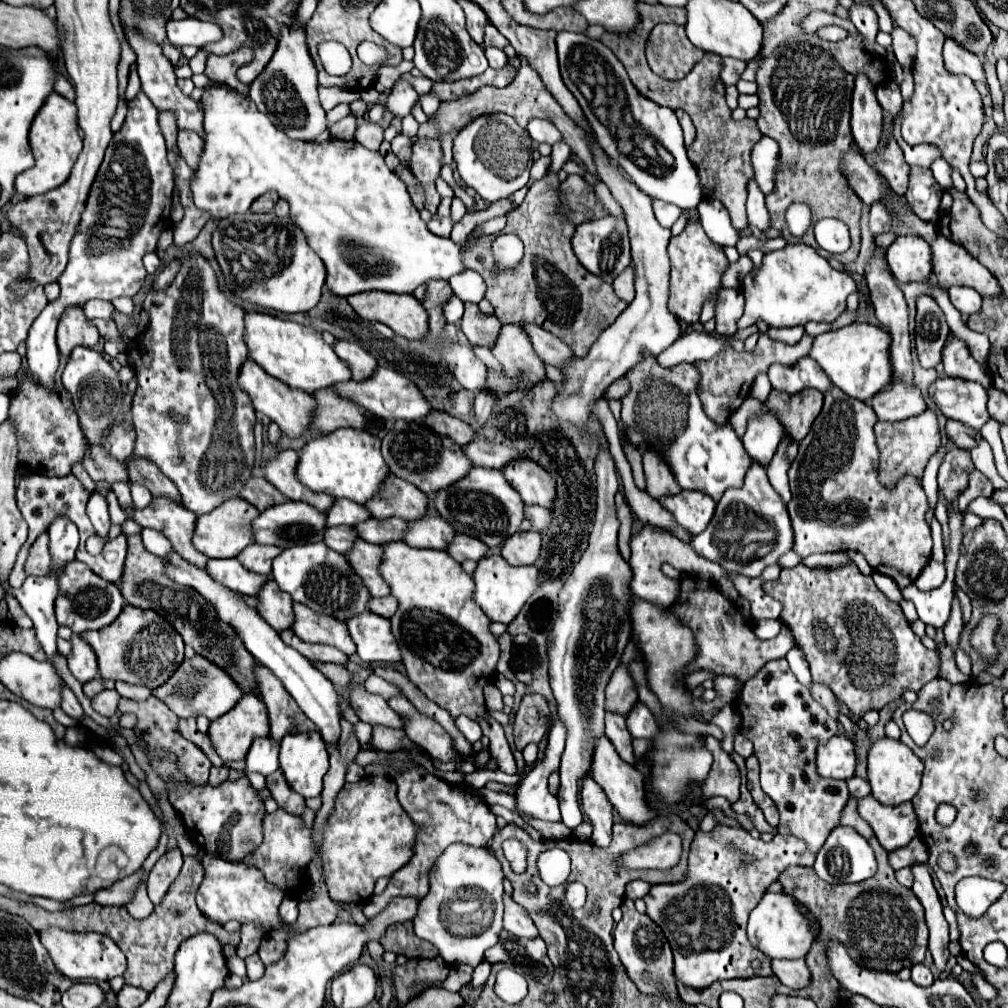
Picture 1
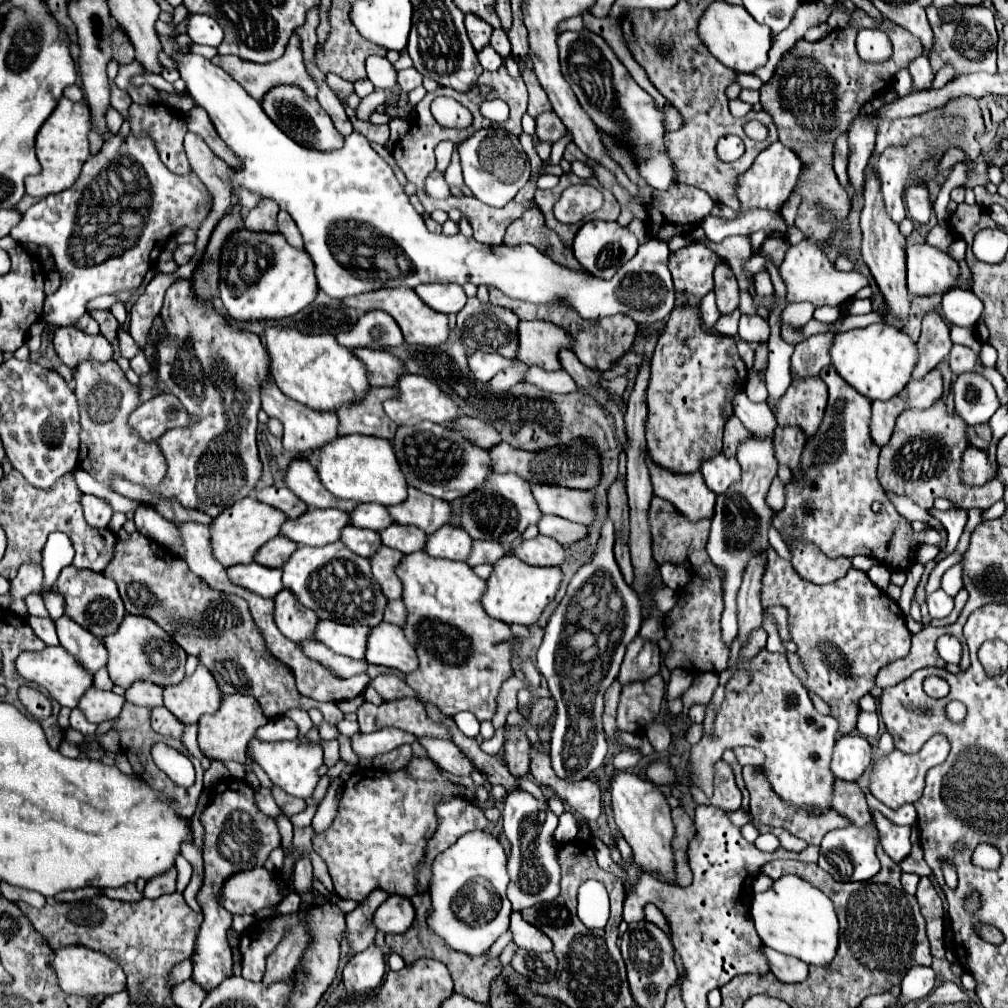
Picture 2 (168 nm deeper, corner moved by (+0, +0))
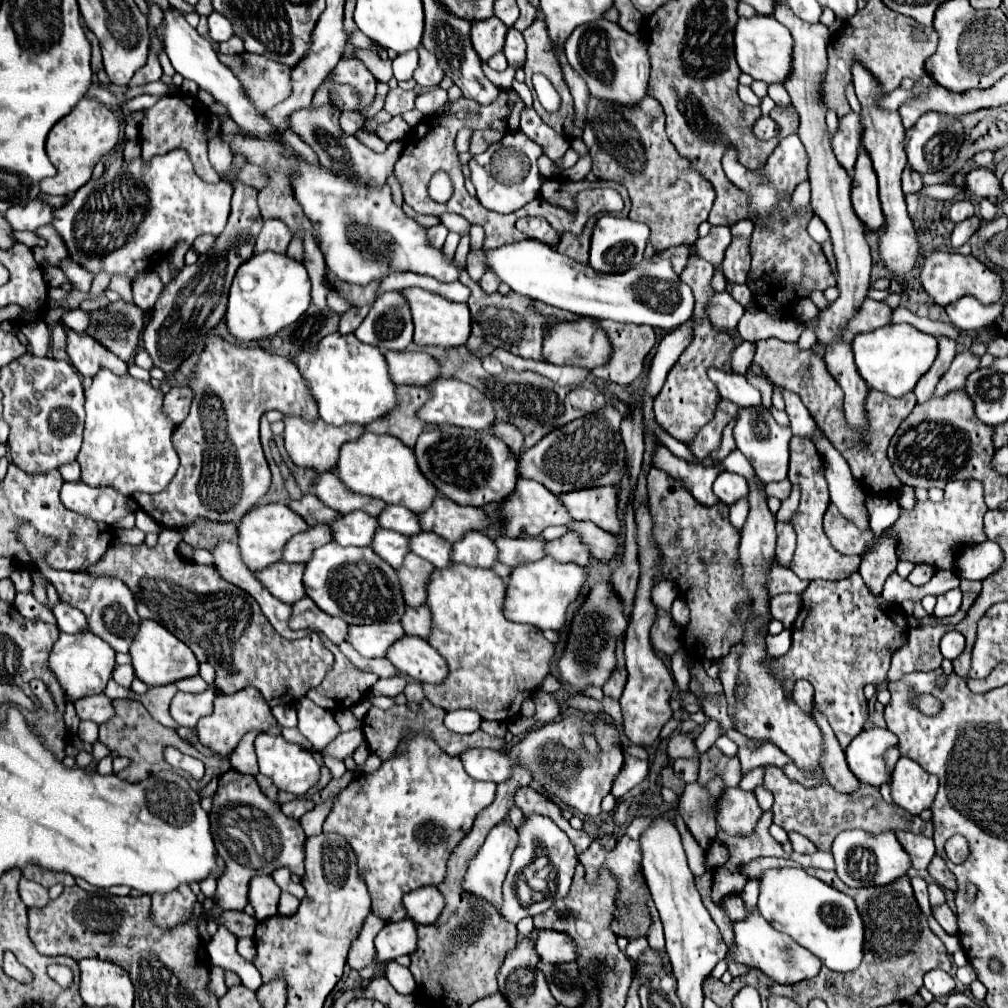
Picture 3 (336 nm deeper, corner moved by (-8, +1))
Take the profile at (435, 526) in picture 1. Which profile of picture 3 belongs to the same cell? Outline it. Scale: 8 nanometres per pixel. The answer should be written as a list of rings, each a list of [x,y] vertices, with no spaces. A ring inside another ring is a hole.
[[[470,532],[452,548],[452,560],[466,566],[492,568],[498,562],[498,548],[482,532]]]

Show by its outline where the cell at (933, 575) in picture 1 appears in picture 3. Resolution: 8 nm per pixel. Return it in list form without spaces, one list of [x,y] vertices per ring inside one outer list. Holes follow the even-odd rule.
[[[986,540],[984,544],[977,544],[964,548],[964,552],[958,556],[958,576],[968,580],[984,580],[1002,566],[1002,548]]]

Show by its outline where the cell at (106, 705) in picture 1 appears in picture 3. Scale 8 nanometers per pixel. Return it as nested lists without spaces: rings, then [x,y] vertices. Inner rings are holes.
[[[96,694],[96,696],[86,696],[80,698],[76,704],[76,714],[80,720],[92,720],[96,724],[102,724],[114,716],[112,700],[106,694]]]

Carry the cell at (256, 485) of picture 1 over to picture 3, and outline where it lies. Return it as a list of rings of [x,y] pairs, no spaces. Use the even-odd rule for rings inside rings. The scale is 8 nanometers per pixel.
[[[304,494],[302,500],[288,500],[288,506],[298,512],[310,526],[314,524],[330,524],[338,518],[338,512],[324,506],[316,494]]]

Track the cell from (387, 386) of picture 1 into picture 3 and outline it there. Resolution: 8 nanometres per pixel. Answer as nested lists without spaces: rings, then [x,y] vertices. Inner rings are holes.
[[[438,378],[434,384],[428,386],[432,390],[432,398],[424,404],[424,408],[418,412],[418,416],[424,422],[432,424],[450,424],[450,426],[460,426],[460,428],[472,428],[472,430],[490,430],[496,414],[492,402],[474,388],[474,410],[472,410],[472,386],[454,378]]]

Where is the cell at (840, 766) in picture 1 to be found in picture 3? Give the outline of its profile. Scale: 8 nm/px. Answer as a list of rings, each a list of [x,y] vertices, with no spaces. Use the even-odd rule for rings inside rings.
[[[884,728],[862,730],[846,748],[850,770],[864,784],[882,786],[890,782],[890,770],[884,760],[884,752],[898,744],[898,738]]]

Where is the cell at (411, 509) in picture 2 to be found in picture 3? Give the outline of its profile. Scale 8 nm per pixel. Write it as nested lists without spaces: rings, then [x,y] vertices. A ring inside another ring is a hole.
[[[436,496],[434,504],[420,514],[422,530],[428,530],[442,536],[448,542],[458,542],[462,534],[470,530],[484,530],[488,526],[488,518],[482,508],[458,506],[450,502],[446,496]]]

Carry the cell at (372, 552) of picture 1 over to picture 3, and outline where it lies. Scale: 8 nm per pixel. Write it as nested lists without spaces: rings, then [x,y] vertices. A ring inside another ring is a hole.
[[[416,554],[406,556],[404,566],[398,570],[398,578],[400,578],[404,600],[408,606],[418,608],[426,604],[426,594],[428,594],[426,586],[432,570],[434,566],[430,566],[430,562],[426,562],[424,558]]]

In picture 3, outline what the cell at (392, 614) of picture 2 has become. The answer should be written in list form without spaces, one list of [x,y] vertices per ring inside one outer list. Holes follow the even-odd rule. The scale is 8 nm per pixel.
[[[426,606],[406,608],[406,614],[402,618],[402,626],[404,626],[406,634],[426,640],[430,636],[430,626],[432,626],[430,608],[426,608]]]

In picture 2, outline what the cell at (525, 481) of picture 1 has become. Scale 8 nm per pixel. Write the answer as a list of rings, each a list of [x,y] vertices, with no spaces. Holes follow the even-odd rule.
[[[534,483],[532,495],[542,513],[558,515],[568,521],[590,525],[594,519],[594,497],[590,491],[566,489],[558,485]]]

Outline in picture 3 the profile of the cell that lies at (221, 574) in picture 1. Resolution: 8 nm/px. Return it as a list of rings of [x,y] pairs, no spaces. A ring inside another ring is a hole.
[[[276,562],[260,572],[256,572],[258,580],[270,590],[272,596],[286,604],[294,604],[306,596],[306,588],[302,582],[306,564],[288,564]]]

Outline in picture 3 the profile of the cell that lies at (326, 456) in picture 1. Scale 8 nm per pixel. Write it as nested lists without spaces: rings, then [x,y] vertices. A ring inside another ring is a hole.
[[[366,432],[360,440],[344,444],[338,460],[338,476],[352,492],[380,498],[386,504],[406,506],[414,514],[430,508],[432,500],[438,496],[434,484],[430,484],[430,480],[418,470],[414,450],[408,448],[402,440],[386,434]]]

